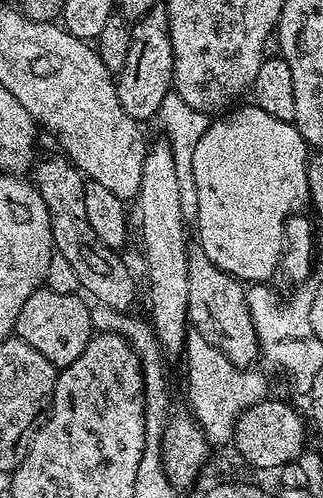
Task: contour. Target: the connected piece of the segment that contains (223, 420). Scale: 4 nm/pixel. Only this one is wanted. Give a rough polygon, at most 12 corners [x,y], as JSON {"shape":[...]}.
{"shape":[[187,333],[190,415],[212,445],[268,395],[201,334]]}

